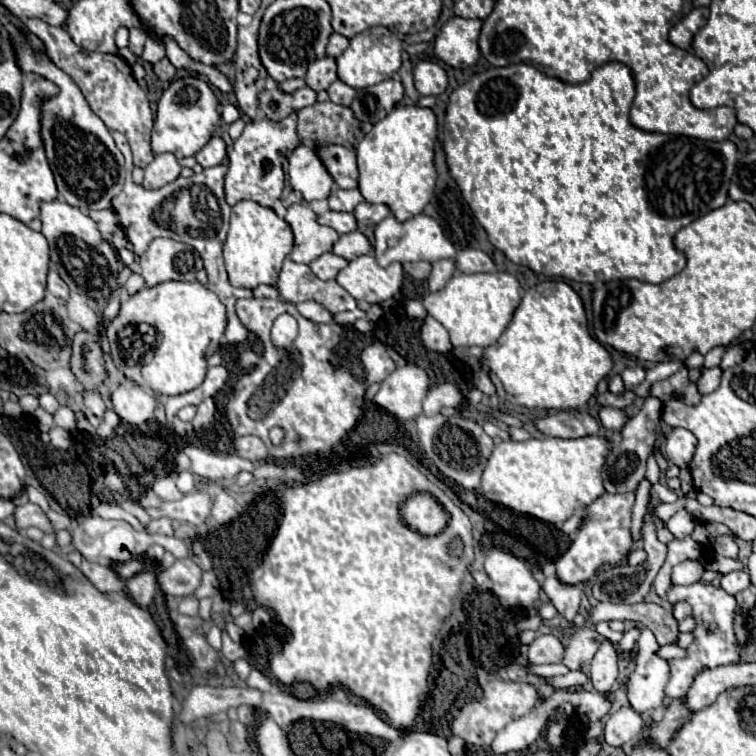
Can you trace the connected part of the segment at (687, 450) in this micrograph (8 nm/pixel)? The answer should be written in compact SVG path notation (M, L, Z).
M674 428L666 436L664 454L670 464L676 464L678 468L688 468L694 450L696 450L696 436L690 430Z

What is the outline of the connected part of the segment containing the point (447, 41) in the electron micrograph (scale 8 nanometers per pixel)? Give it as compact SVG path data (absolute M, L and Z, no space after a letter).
M458 16L450 18L434 40L436 58L452 68L472 66L480 56L478 52L480 26L482 26L480 20L466 20Z

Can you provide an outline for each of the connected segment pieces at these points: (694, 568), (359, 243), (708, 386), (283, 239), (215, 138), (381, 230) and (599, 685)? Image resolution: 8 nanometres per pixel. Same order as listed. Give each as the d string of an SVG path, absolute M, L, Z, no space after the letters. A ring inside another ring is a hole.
M684 560L680 562L674 570L672 570L671 580L672 584L690 585L698 582L702 578L702 564L696 560Z
M360 232L342 234L342 236L338 238L338 242L334 244L334 248L332 248L332 252L334 252L336 256L346 258L348 262L354 260L354 258L358 258L358 256L362 256L362 254L368 254L370 250L372 250L372 246L370 246L368 238L366 238L364 234L360 234Z
M716 366L716 368L710 368L710 370L702 370L702 376L700 380L696 382L696 388L700 394L710 394L714 392L718 386L720 386L720 374L722 370Z
M242 200L232 208L230 230L224 242L224 264L230 284L236 288L256 288L260 284L274 286L284 258L292 252L294 238L292 228L284 218L278 218L274 210L264 208L256 202Z
M212 134L212 138L208 140L208 144L194 156L196 162L202 166L202 168L210 168L210 166L218 166L224 162L226 158L226 144L224 140L220 138L220 134Z
M418 214L406 222L398 222L394 216L388 216L374 228L374 256L380 266L388 266L392 262L434 262L440 258L454 258L456 250L450 240L444 236L438 222L426 214Z
M604 640L592 658L590 682L600 694L608 694L618 680L618 656L612 642Z

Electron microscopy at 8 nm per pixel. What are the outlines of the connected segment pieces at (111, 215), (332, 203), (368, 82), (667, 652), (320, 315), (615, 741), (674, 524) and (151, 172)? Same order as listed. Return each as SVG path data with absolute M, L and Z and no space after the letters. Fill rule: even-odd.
M98 210L98 212L90 212L90 216L94 218L94 222L98 224L98 230L104 236L110 236L118 230L118 216L114 210Z
M334 188L332 194L328 196L328 206L330 210L338 210L338 212L352 212L356 204L360 204L364 198L360 194L360 190L342 190L342 188Z
M384 26L368 28L350 40L348 48L336 58L336 64L338 64L338 78L344 84L350 84L356 90L374 86L398 72L402 64L402 40Z
M664 644L664 646L660 646L660 650L658 650L658 656L662 656L662 658L682 658L684 656L684 648L678 648L678 646L674 646L674 644Z
M302 302L302 304L298 304L296 308L298 308L298 312L300 312L304 318L308 318L308 320L312 320L312 322L332 324L332 314L330 314L328 310L324 310L324 308L322 308L320 304L316 304L316 302Z
M630 706L620 708L604 726L604 740L608 746L624 748L636 740L642 730L642 718Z
M680 510L676 512L668 522L666 522L668 530L674 534L674 538L686 538L692 534L694 526L696 526L696 520L686 512L686 510Z
M158 154L146 168L144 168L144 188L158 190L180 176L180 164L172 154Z

